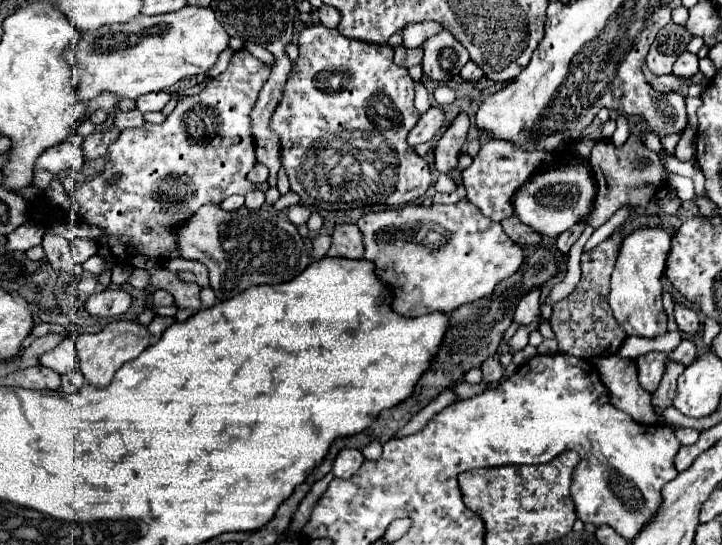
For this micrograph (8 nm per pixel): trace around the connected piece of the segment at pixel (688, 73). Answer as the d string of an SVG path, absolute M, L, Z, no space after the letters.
M682 52L676 62L672 74L678 78L692 78L698 72L698 56L692 52Z

